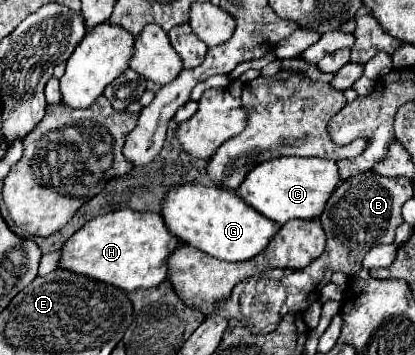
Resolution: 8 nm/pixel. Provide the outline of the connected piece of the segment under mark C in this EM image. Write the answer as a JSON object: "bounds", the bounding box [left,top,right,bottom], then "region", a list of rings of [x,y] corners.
{"bounds":[237,157,341,225],"region":[[[279,157],[273,161],[265,161],[257,165],[237,189],[239,197],[247,201],[253,209],[263,213],[265,217],[277,221],[279,225],[289,219],[319,219],[331,191],[341,183],[339,167],[331,159],[315,159],[315,157]]]}

